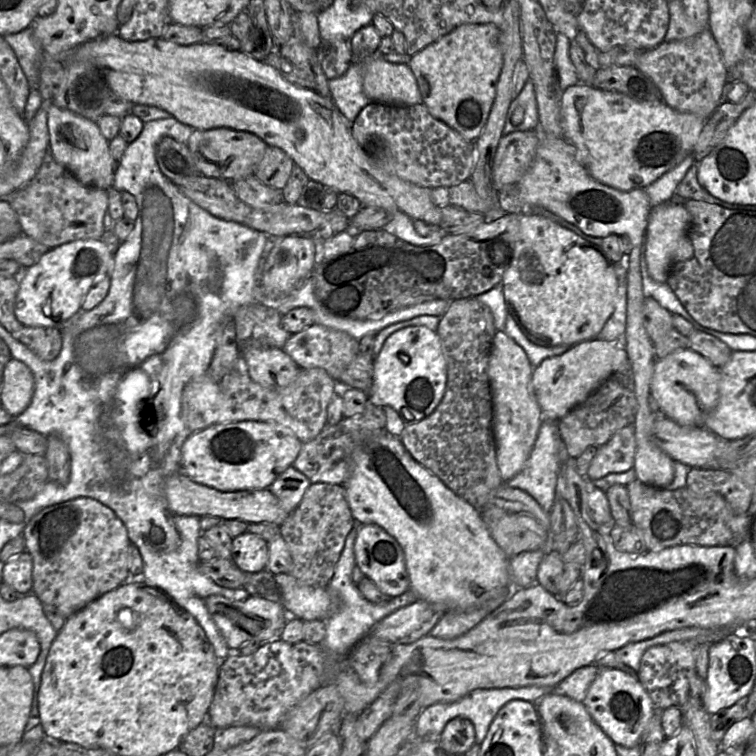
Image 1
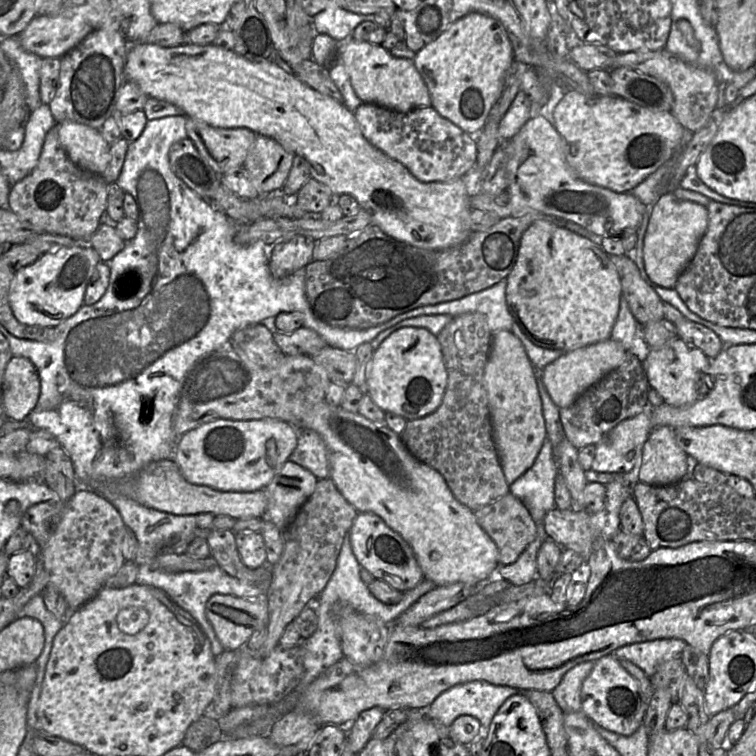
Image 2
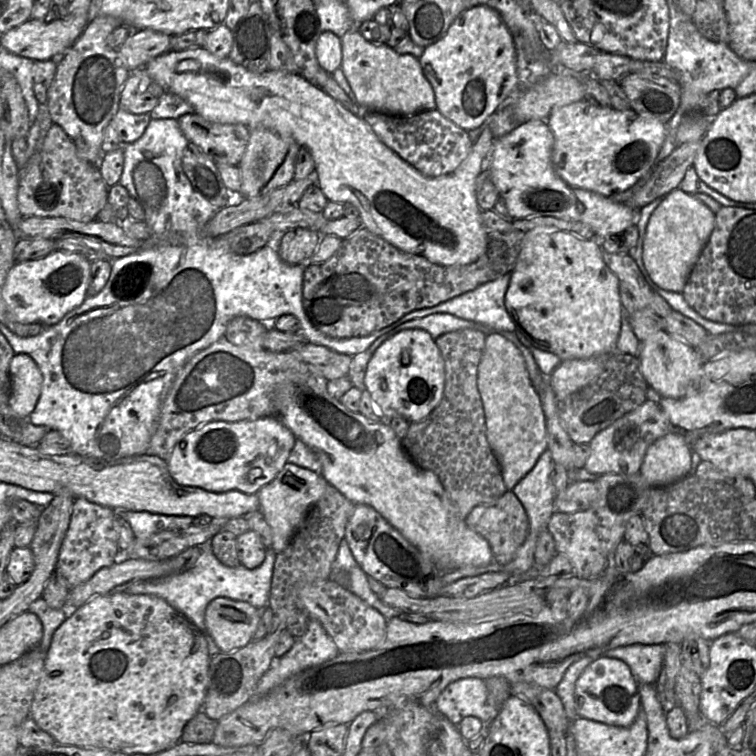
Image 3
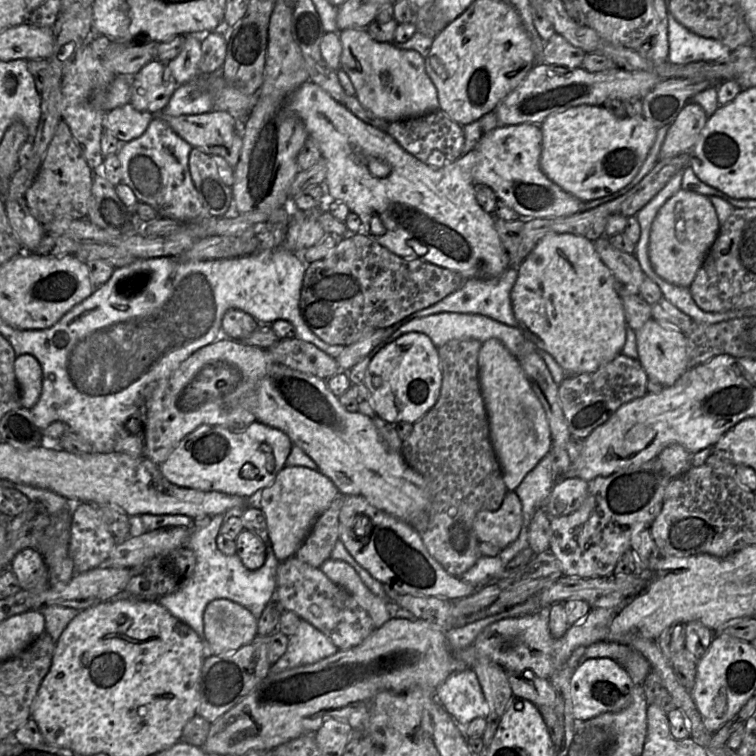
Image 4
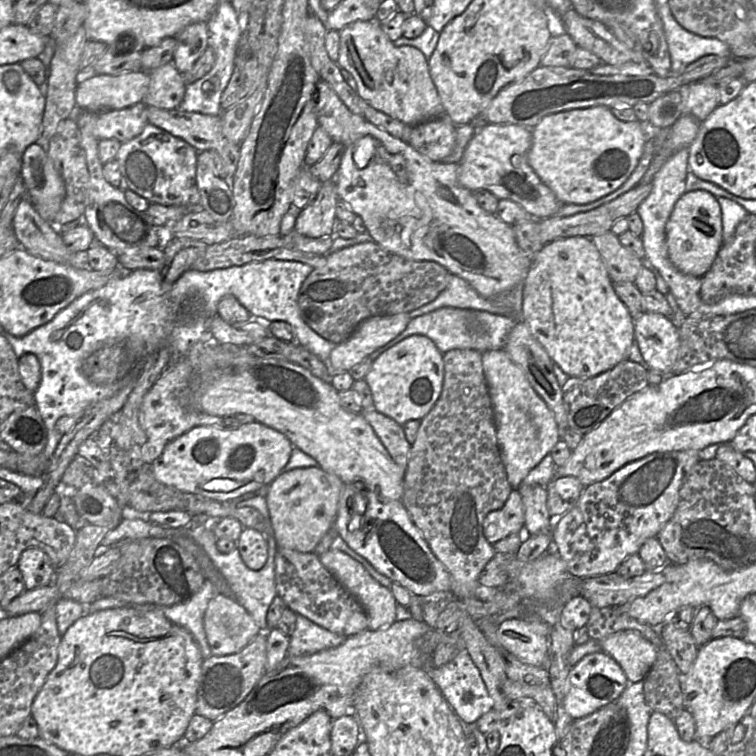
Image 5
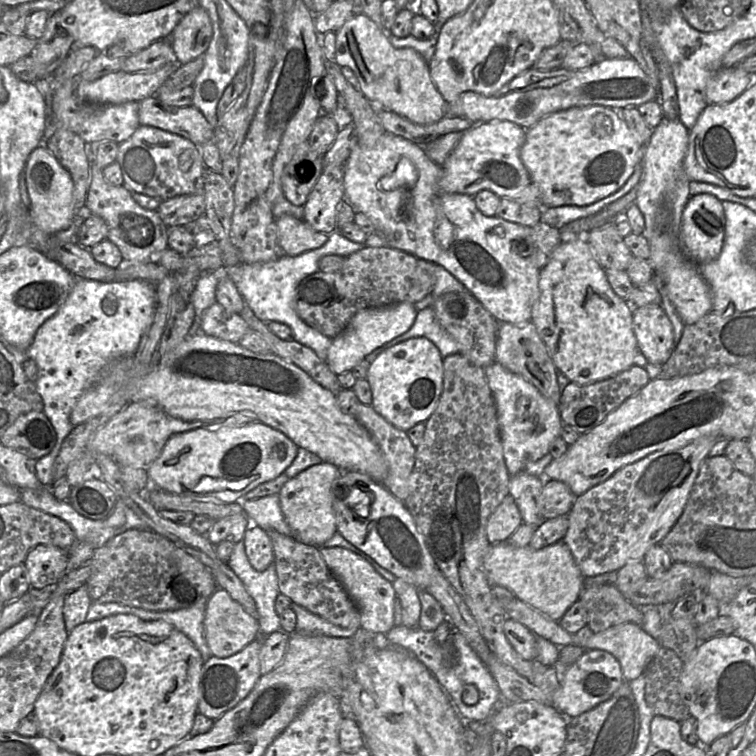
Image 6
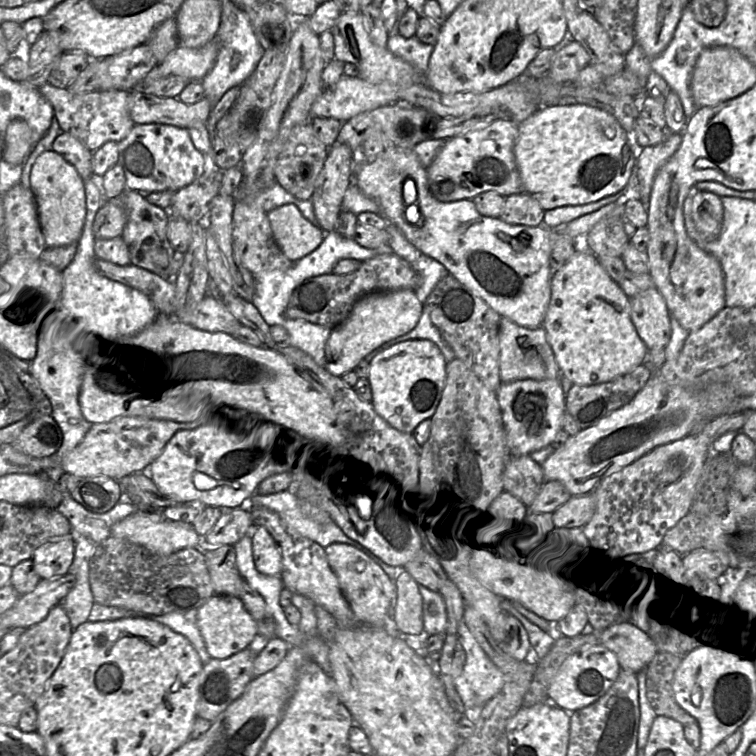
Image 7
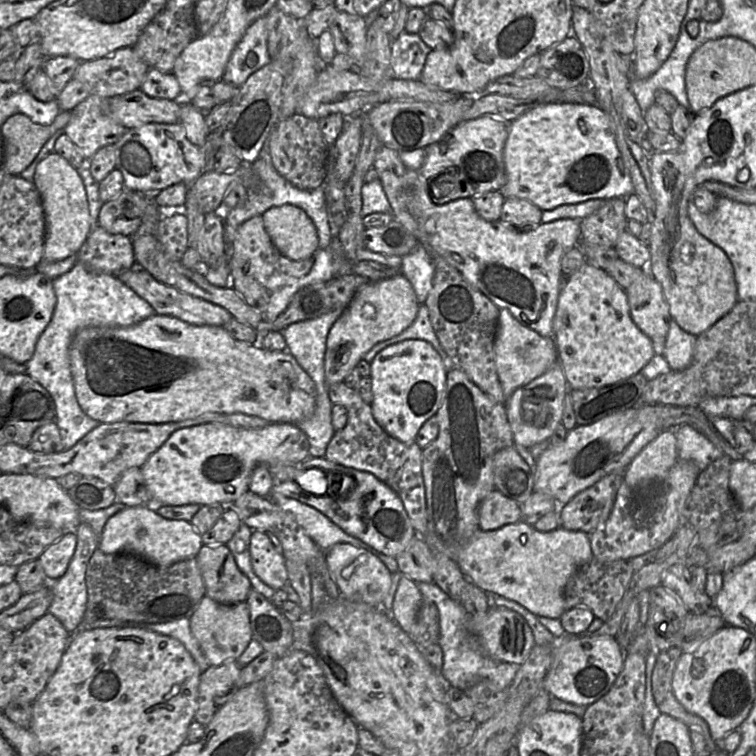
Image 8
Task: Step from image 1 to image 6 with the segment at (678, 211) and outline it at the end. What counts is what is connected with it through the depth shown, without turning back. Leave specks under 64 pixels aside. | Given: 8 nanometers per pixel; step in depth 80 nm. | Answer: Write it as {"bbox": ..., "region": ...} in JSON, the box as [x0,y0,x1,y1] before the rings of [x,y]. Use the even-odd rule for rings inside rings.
{"bbox":[679,193,725,265],"region":[[[709,193],[690,196],[682,213],[679,238],[685,256],[696,265],[716,259],[725,237],[725,214],[721,200]]]}

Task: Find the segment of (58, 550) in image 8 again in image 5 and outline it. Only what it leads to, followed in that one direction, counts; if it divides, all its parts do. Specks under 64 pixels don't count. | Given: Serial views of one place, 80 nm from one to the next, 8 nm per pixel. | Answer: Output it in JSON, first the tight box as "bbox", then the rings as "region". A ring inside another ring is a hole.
{"bbox":[16,548,57,590],"region":[[[40,548],[25,549],[16,565],[22,573],[26,590],[33,590],[53,584],[57,567]]]}

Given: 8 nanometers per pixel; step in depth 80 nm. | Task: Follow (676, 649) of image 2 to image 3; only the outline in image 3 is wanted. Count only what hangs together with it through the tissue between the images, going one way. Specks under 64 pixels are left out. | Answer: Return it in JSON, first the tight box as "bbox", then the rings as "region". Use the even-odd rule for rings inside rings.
{"bbox":[603,643,666,684],"region":[[[666,643],[631,644],[608,650],[603,656],[622,660],[628,665],[638,683],[654,684],[666,651]]]}

